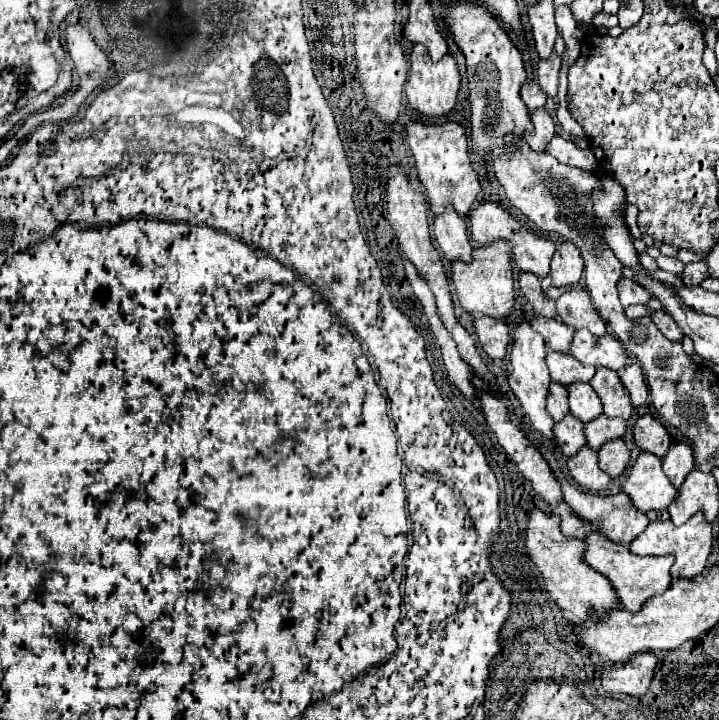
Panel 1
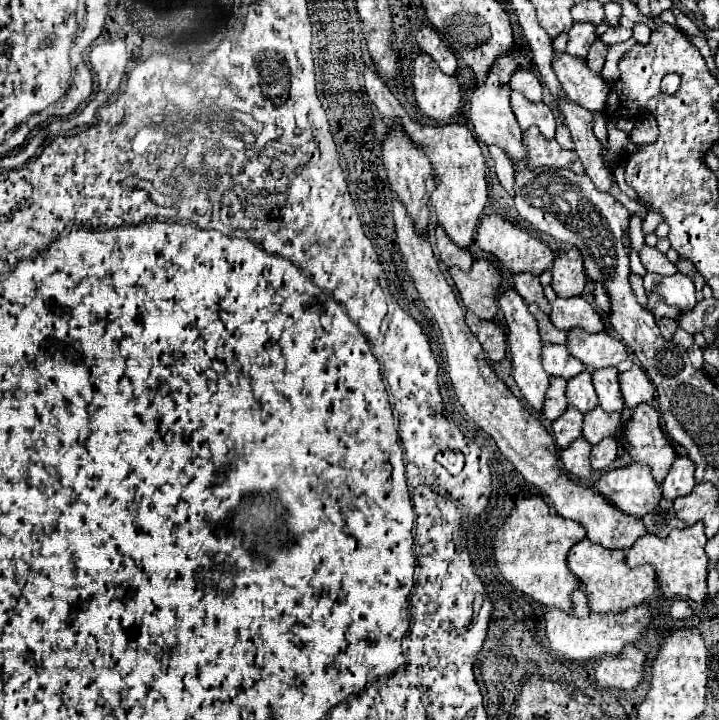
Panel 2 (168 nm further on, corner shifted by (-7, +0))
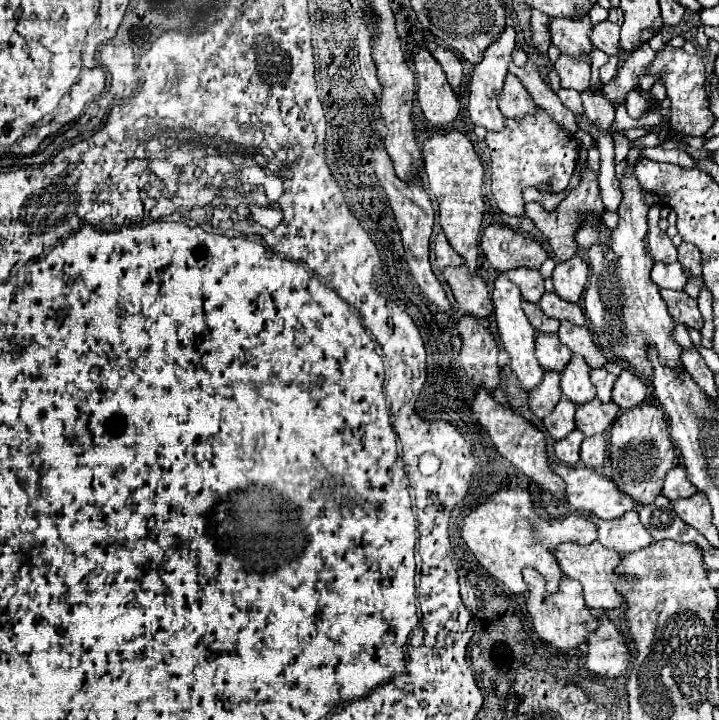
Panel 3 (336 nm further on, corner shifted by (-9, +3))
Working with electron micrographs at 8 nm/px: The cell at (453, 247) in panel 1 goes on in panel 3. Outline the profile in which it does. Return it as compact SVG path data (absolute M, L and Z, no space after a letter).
M439 231L435 237L435 263L439 269L445 269L447 265L453 265L453 267L463 265L463 259L453 251L443 231Z

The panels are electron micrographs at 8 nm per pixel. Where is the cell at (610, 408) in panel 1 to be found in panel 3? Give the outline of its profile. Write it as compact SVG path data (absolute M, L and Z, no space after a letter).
M593 369L591 371L591 383L597 387L597 397L603 401L603 403L609 403L611 401L611 389L613 389L613 383L615 383L615 375L607 373L605 369Z

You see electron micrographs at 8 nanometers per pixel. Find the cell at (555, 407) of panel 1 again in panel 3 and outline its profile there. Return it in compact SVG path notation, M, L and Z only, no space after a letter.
M545 371L541 385L537 385L535 389L529 391L529 409L543 419L545 415L549 415L555 409L555 403L561 399L561 391L559 391L559 373L555 371Z

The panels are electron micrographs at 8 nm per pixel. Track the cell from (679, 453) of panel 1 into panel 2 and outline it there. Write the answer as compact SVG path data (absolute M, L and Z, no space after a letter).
M677 456L669 474L665 476L661 488L665 500L675 500L679 496L687 496L695 486L695 464L689 462L689 456Z

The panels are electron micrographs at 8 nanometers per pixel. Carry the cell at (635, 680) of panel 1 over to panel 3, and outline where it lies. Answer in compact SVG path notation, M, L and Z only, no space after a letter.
M605 613L597 615L597 629L587 637L585 667L597 675L617 677L625 673L627 665L629 649L623 635Z

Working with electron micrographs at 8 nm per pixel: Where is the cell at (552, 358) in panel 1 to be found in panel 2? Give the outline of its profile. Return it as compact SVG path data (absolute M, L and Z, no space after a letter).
M553 344L543 346L543 368L551 376L561 376L565 380L587 370L585 364L581 364L577 358L569 354L567 346L553 346Z

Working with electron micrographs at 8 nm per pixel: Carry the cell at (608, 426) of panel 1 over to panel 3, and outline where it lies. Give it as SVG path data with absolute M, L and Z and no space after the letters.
M597 397L579 405L575 413L575 425L585 433L585 437L605 433L609 425L615 421L619 407L615 403L601 403Z

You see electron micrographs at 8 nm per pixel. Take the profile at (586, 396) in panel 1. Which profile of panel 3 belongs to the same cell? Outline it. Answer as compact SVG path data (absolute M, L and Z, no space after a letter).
M573 355L561 373L561 393L575 405L587 403L595 397L595 387L591 385L589 371L591 369L587 363L579 355Z

